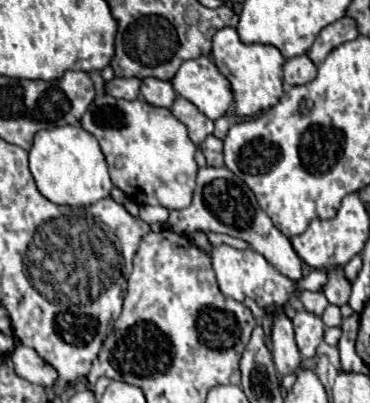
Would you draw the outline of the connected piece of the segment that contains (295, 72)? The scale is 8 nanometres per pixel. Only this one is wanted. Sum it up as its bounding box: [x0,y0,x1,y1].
[283,55,317,85]

